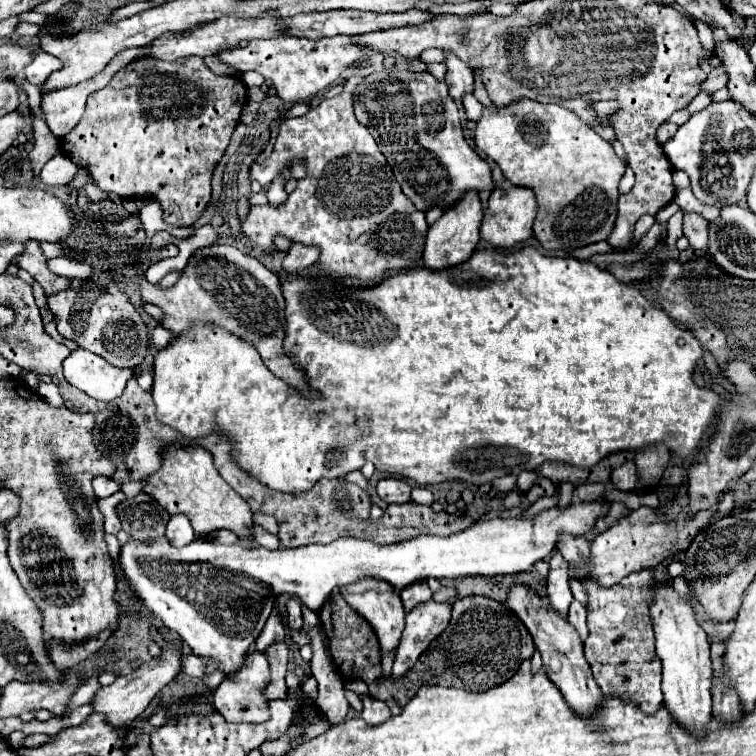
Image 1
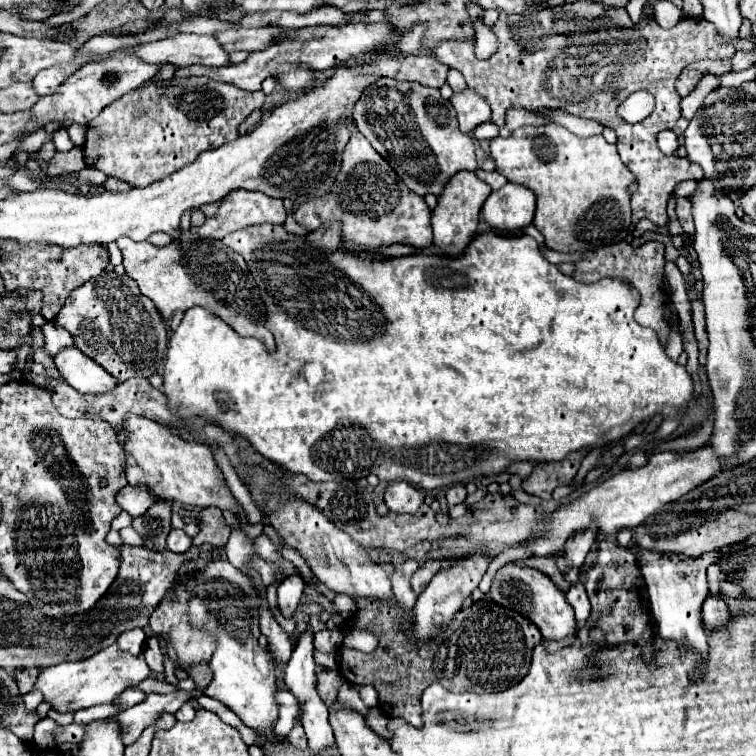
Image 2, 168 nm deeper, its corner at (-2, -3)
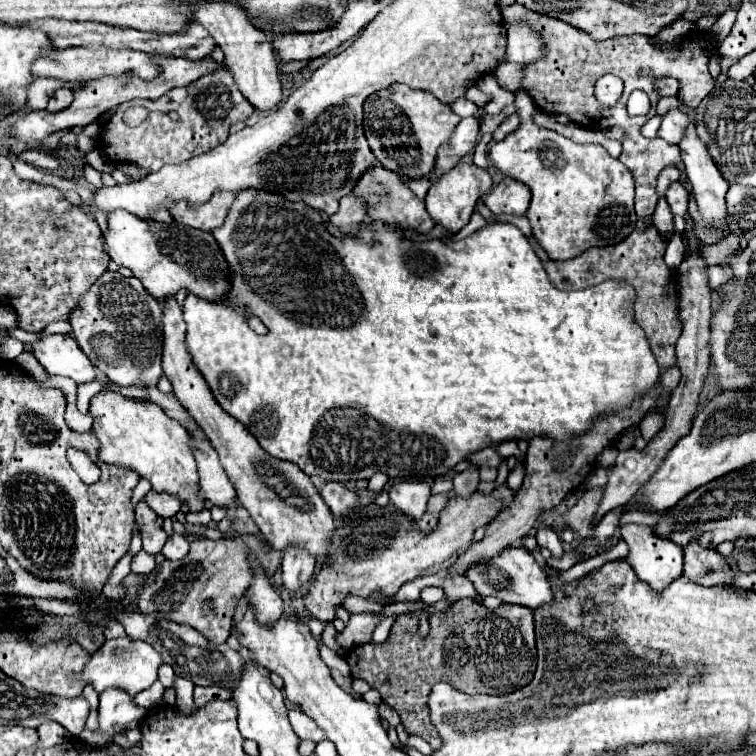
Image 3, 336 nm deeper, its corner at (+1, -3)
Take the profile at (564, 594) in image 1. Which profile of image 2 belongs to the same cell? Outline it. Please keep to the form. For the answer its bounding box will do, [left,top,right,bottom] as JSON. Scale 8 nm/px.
[563,530,597,566]

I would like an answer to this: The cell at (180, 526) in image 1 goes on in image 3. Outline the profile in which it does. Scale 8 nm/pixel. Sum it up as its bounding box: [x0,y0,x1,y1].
[162,534,190,560]

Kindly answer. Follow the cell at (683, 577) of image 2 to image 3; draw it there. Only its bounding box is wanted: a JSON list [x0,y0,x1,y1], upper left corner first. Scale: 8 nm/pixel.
[620,524,684,592]

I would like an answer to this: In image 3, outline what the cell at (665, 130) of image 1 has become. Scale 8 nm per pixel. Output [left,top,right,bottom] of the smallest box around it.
[658,108,688,144]

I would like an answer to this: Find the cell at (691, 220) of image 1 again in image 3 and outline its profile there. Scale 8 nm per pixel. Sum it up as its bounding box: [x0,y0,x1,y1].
[666,182,688,216]

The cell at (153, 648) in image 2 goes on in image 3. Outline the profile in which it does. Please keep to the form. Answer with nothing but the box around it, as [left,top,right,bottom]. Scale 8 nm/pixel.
[158,664,174,690]

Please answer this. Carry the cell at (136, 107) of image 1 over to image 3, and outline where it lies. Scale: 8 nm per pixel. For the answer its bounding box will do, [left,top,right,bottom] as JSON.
[100,70,252,172]

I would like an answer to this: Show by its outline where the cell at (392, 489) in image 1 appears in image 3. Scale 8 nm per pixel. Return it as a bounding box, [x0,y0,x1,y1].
[390,480,430,520]

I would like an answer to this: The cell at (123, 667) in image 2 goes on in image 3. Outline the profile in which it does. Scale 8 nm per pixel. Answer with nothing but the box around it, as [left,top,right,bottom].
[78,636,164,694]

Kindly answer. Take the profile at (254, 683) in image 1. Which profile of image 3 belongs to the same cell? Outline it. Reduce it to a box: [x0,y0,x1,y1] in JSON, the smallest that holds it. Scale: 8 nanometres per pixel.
[288,706,326,742]

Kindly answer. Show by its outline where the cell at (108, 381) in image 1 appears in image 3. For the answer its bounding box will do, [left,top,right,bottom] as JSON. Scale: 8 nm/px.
[30,334,96,384]

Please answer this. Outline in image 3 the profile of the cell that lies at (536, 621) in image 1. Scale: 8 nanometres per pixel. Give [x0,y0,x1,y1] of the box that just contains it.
[464,548,554,610]

